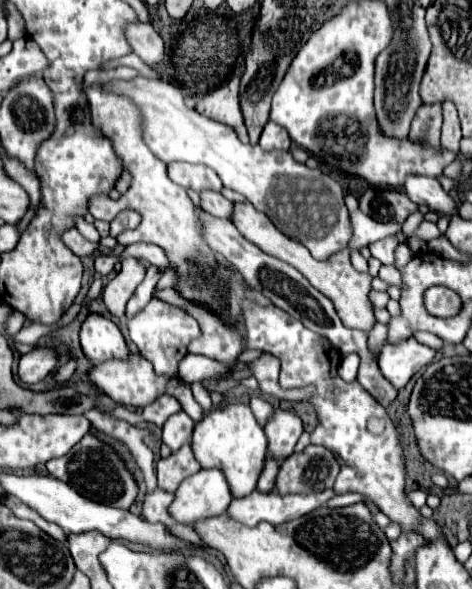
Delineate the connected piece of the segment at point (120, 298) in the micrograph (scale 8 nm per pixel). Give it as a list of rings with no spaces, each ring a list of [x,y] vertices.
[[[128,257],[122,260],[119,275],[103,289],[103,301],[107,309],[121,317],[125,313],[125,305],[135,291],[135,287],[145,278],[146,270],[137,258]]]

